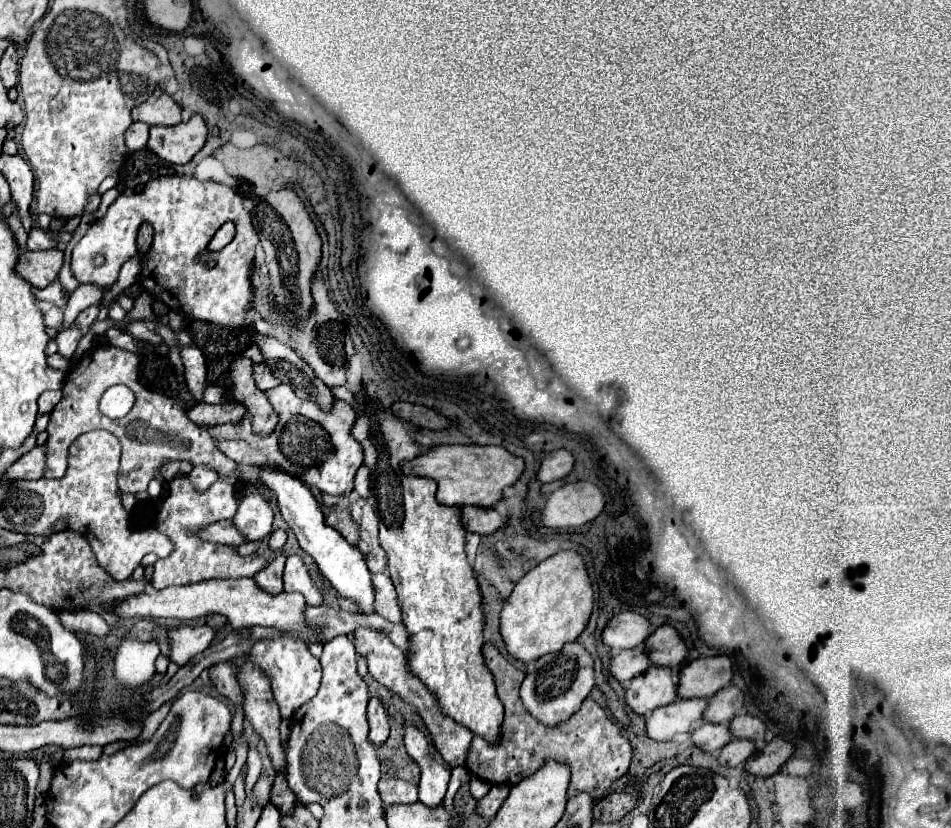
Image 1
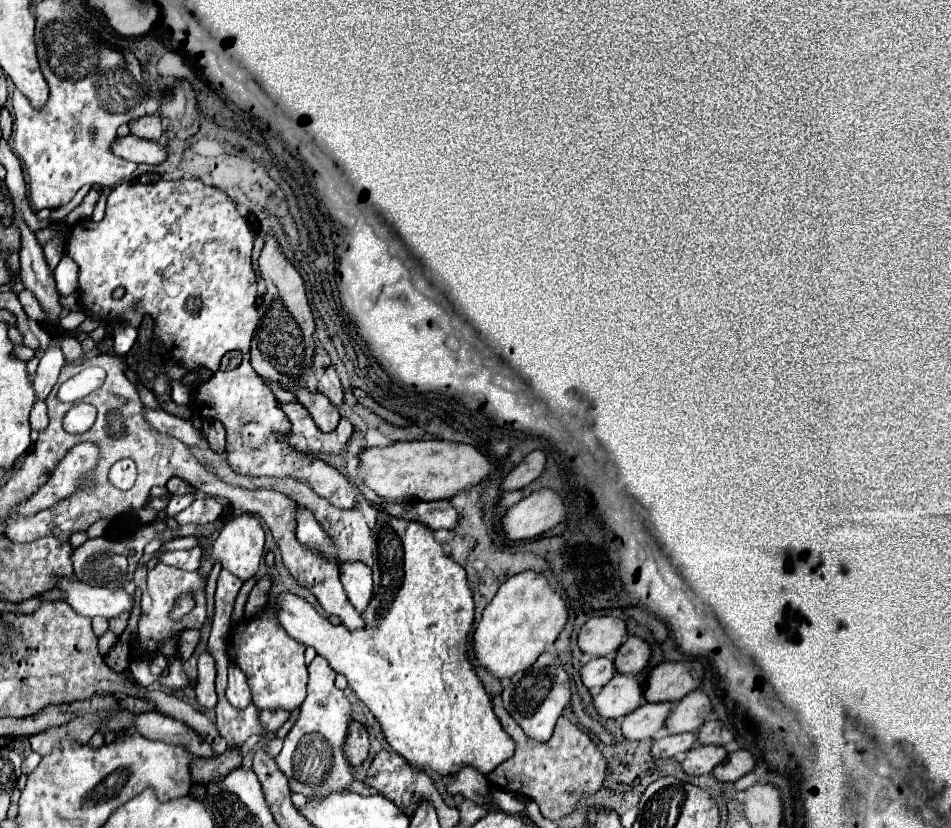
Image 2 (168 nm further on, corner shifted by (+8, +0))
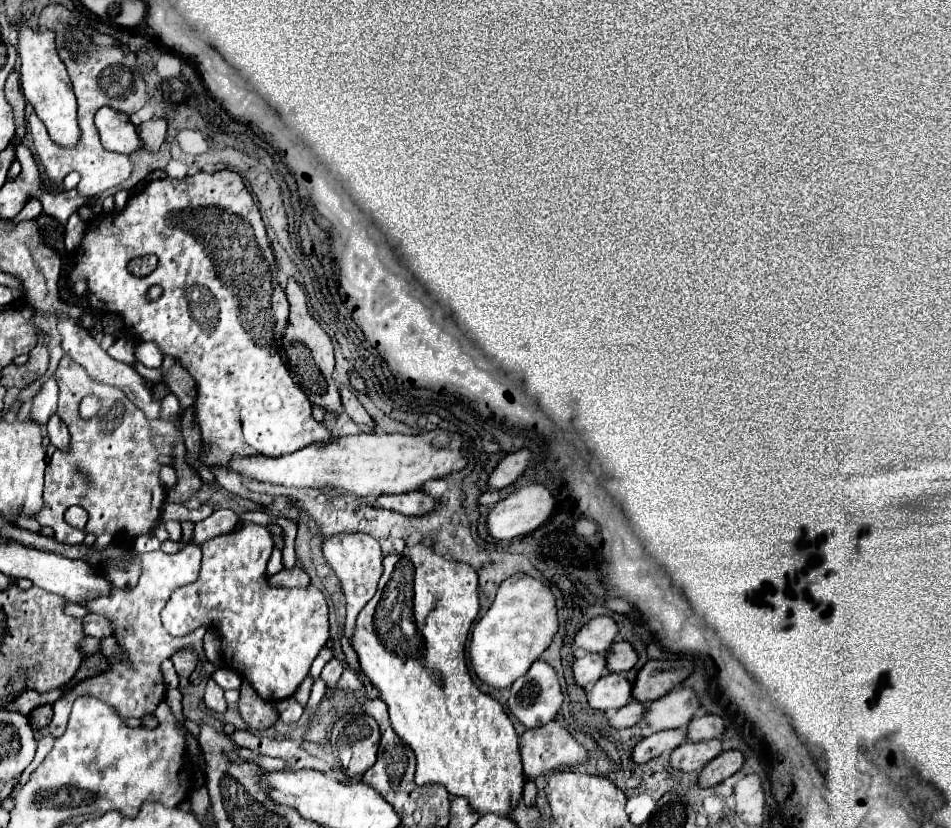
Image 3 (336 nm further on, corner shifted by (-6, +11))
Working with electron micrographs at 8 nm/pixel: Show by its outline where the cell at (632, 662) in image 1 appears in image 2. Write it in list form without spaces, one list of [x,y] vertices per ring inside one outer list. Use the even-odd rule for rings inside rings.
[[[593,658],[581,668],[581,682],[589,690],[603,688],[613,678],[613,660],[611,658]]]

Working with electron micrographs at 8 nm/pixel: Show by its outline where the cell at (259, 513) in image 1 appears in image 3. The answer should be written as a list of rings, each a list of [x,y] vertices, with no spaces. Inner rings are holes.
[[[247,523],[233,533],[225,533],[203,543],[201,551],[203,561],[199,579],[195,583],[179,587],[161,611],[165,629],[171,635],[179,637],[191,633],[199,625],[213,627],[221,635],[223,663],[229,669],[245,677],[265,701],[275,703],[291,697],[297,691],[297,687],[307,679],[317,653],[329,641],[329,617],[325,595],[313,583],[297,589],[275,589],[267,585],[265,567],[273,551],[273,535],[265,525]]]

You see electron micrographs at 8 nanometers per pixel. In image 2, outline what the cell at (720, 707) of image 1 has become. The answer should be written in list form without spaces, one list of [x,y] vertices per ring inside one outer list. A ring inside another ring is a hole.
[[[701,690],[689,692],[679,702],[675,702],[673,710],[665,720],[665,730],[669,734],[683,734],[683,732],[697,732],[697,728],[705,722],[711,714],[709,698]]]

